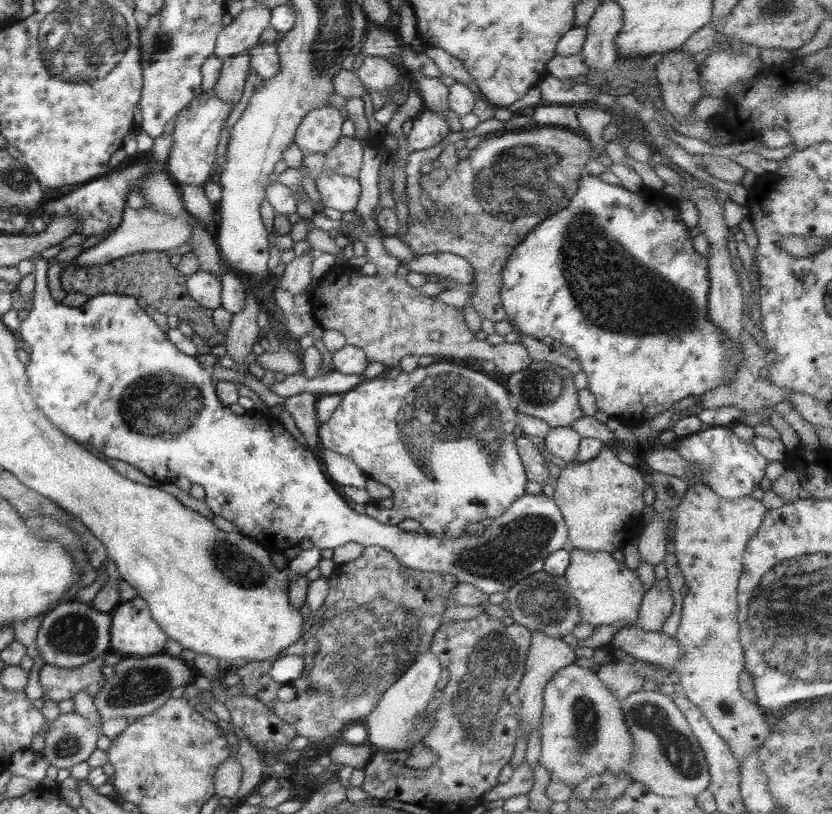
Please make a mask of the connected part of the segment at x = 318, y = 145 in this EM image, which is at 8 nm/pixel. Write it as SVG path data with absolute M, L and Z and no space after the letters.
M337 108L309 110L295 129L294 143L305 153L326 153L341 138L344 119Z

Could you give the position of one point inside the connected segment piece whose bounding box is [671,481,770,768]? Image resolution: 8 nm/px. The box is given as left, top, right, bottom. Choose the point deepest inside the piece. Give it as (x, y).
(709, 535)

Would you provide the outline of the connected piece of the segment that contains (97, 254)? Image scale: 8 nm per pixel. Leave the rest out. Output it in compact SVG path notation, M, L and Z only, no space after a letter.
M130 190L125 194L125 206L121 213L121 223L109 232L108 236L102 241L79 252L75 258L69 261L71 265L100 265L106 262L119 259L123 255L132 255L133 253L144 253L145 251L167 252L169 248L177 248L187 242L193 234L193 225L181 217L173 217L153 209L140 207L131 209L127 205L127 196Z

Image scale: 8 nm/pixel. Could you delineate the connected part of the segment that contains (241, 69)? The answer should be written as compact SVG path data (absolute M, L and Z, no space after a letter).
M243 51L233 57L222 60L219 78L211 93L226 104L235 105L241 98L243 82L249 72L249 55Z

